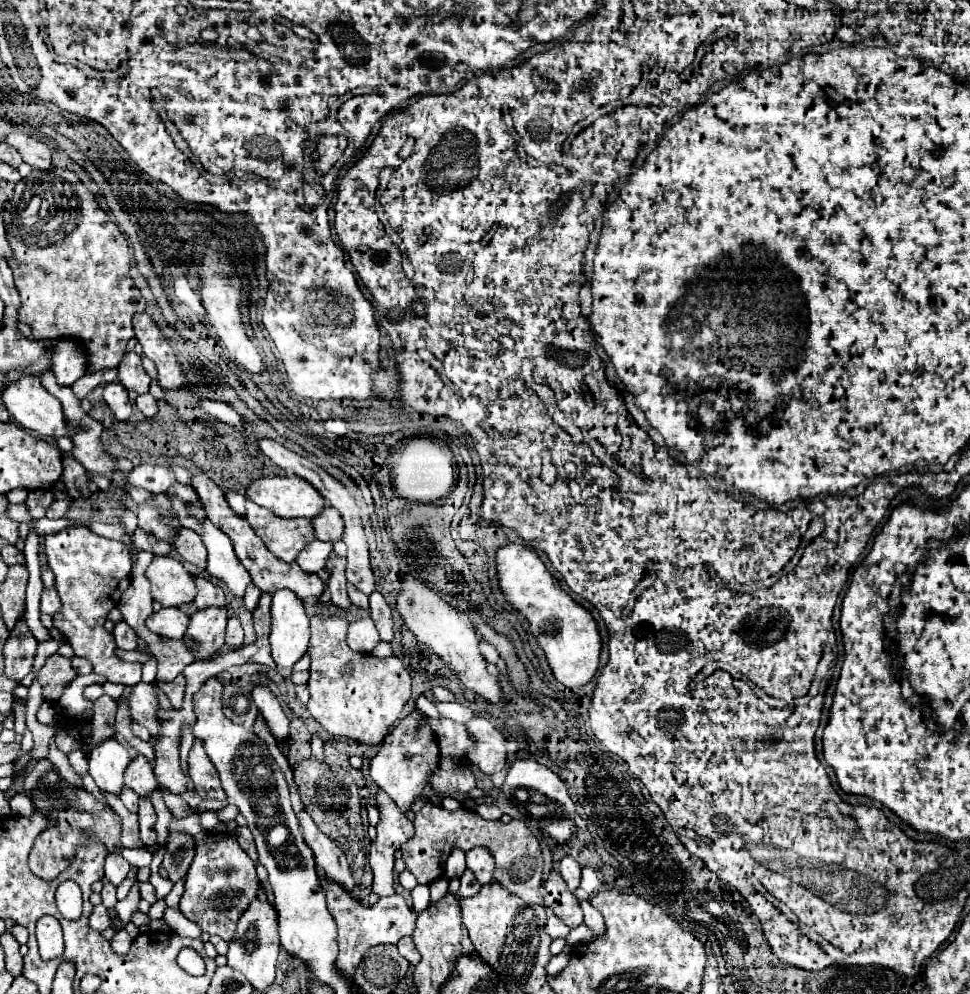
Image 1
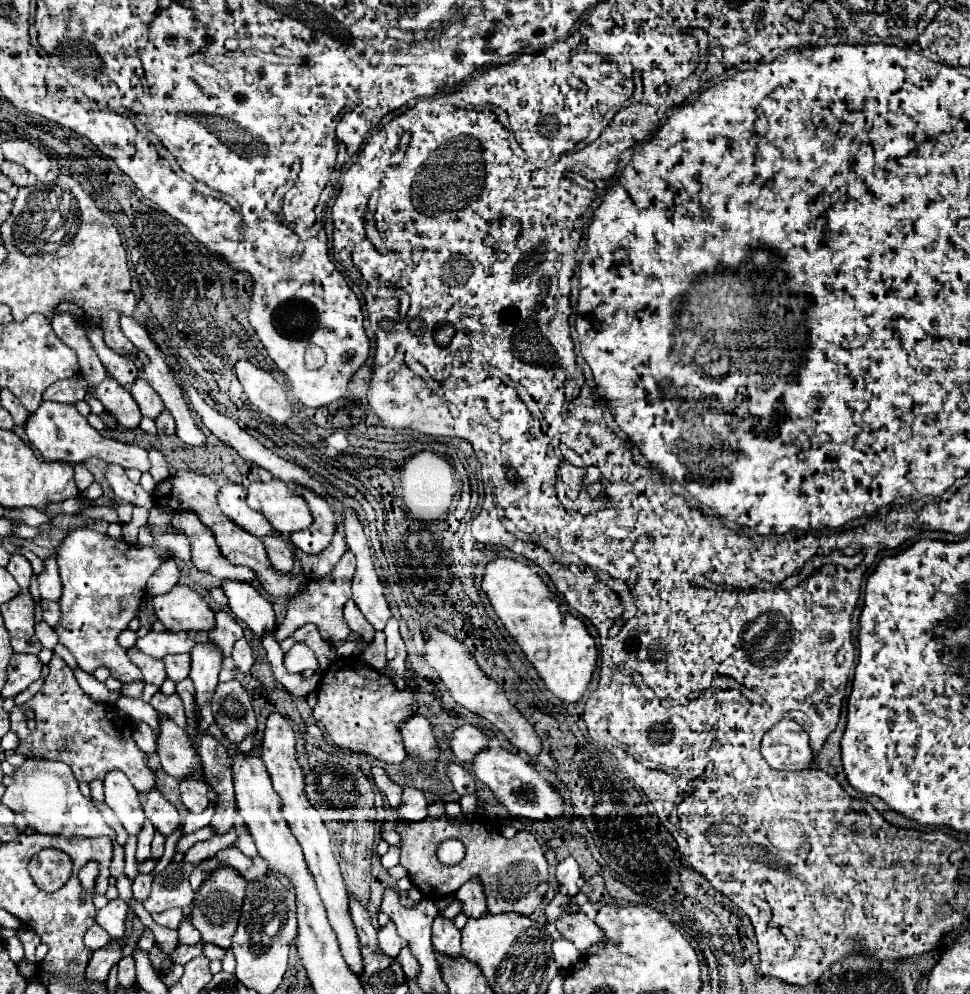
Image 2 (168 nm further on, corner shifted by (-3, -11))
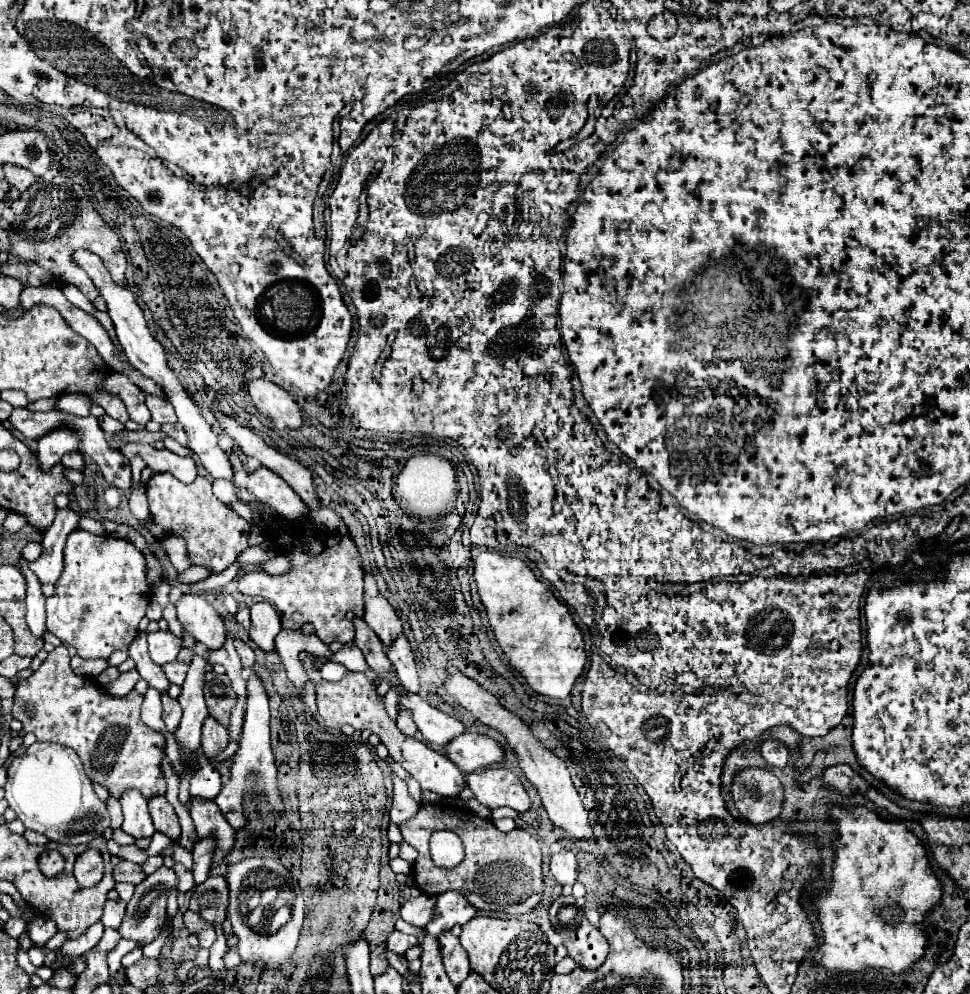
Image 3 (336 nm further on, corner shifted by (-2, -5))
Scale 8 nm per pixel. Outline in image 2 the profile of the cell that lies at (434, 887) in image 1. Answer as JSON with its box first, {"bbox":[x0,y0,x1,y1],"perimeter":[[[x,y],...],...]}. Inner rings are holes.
{"bbox":[433,914,461,956],"perimeter":[[[441,914],[433,920],[433,946],[435,950],[447,954],[447,956],[459,956],[461,954],[461,932],[453,924],[451,918],[445,918]]]}

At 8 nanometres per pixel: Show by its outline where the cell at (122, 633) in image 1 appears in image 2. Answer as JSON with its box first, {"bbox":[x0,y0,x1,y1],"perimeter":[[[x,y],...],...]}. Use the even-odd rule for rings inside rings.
{"bbox":[127,646,167,686],"perimeter":[[[137,646],[129,648],[129,650],[127,650],[127,656],[129,656],[129,660],[131,660],[135,666],[139,666],[139,670],[143,672],[145,684],[161,686],[161,682],[163,682],[165,676],[167,676],[167,674],[165,674],[165,666],[163,666],[161,660],[153,660],[151,656],[141,654]]]}

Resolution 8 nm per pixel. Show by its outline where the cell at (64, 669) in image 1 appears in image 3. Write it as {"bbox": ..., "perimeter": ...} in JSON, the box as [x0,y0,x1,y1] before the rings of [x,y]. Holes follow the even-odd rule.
{"bbox":[12,646,166,798],"perimeter":[[[66,646],[54,648],[46,662],[26,680],[16,682],[16,694],[14,694],[14,706],[12,714],[16,720],[24,724],[24,732],[36,734],[40,742],[60,742],[66,746],[72,746],[80,760],[84,762],[86,774],[92,782],[102,784],[108,788],[110,796],[120,798],[124,790],[134,788],[144,794],[144,798],[164,796],[166,794],[166,780],[162,776],[162,758],[166,750],[166,738],[162,732],[156,732],[148,728],[140,718],[140,704],[144,696],[132,690],[126,696],[112,696],[104,688],[98,688],[92,680],[86,680],[82,676],[76,676],[70,668],[70,652]],[[32,706],[34,714],[28,716],[26,708]]]}

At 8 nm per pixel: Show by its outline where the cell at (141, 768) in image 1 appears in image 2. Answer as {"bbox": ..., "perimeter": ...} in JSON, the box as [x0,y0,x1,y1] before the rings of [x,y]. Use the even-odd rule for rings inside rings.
{"bbox":[141,790,179,836],"perimeter":[[[157,790],[153,792],[141,792],[141,806],[145,810],[147,820],[165,836],[175,832],[179,828],[179,812],[177,808]]]}

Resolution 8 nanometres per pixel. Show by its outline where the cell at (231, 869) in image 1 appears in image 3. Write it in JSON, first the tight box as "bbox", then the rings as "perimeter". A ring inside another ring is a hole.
{"bbox":[188,876,228,924],"perimeter":[[[210,876],[204,884],[194,886],[188,908],[198,912],[210,924],[224,922],[228,908],[228,884],[224,876]]]}

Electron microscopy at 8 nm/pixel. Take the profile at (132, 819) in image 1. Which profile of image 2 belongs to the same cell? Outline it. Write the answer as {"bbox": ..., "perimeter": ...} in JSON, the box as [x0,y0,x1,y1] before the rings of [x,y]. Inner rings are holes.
{"bbox":[231,832,257,858],"perimeter":[[[245,832],[245,834],[239,834],[237,840],[231,844],[233,848],[239,848],[247,858],[255,858],[257,856],[257,850],[255,850],[255,844],[253,844],[253,838]]]}

